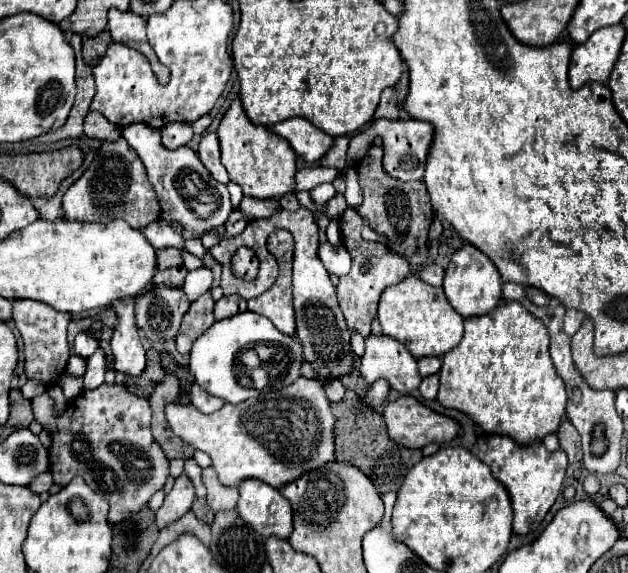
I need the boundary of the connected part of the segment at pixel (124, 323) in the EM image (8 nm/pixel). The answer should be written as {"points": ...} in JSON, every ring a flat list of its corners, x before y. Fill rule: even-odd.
{"points":[[135,298,113,302,115,314,119,318,119,326,115,328,115,334,111,338,111,350,115,358,113,370,127,376,139,376,145,370,145,350,141,346,139,330,135,326,133,304]]}

